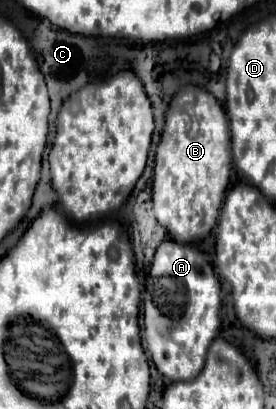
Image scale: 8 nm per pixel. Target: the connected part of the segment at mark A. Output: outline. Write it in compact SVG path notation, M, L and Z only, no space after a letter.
M171 238L159 244L149 276L143 318L151 358L167 380L191 380L191 376L201 372L207 348L219 332L221 284L205 252Z

